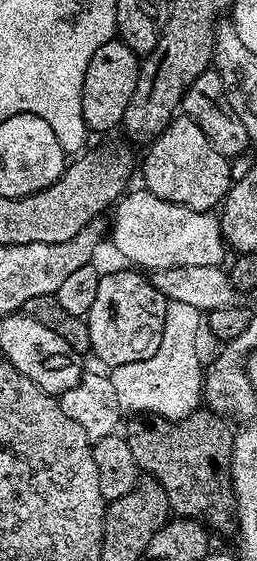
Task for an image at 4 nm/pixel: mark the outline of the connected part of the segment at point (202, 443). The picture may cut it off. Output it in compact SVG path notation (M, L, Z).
M198 408L184 418L166 420L133 416L123 426L138 471L156 478L169 497L169 508L182 518L204 520L214 531L230 529L235 518L233 501L233 436L226 419L208 408Z

